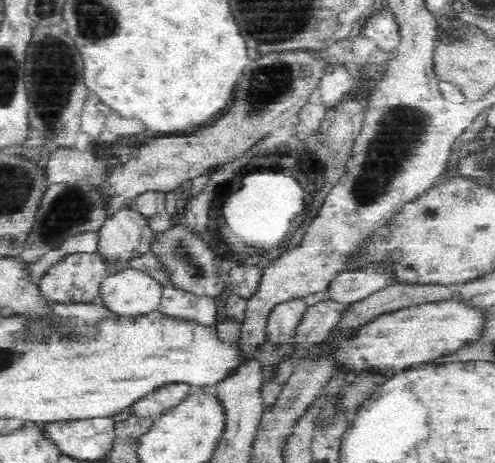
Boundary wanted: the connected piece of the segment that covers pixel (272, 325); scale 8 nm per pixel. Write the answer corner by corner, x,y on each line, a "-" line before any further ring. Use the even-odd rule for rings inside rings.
302,297
278,304
267,321
267,338
276,343
292,341
308,308

